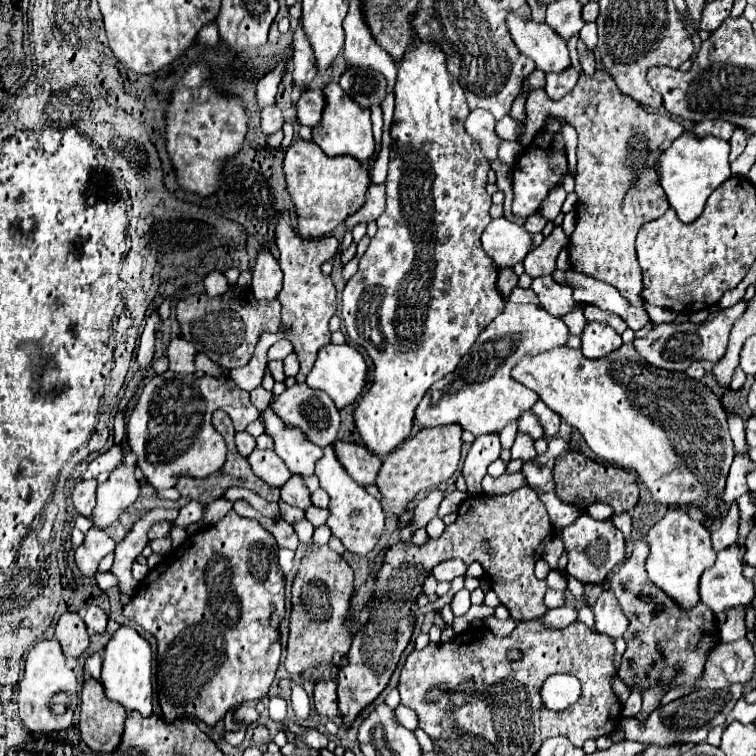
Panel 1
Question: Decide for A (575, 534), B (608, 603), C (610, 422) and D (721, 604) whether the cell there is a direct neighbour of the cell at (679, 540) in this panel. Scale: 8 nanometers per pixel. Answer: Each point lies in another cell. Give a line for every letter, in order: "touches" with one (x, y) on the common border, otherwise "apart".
A: apart
B: apart
C: touches (678, 506)
D: touches (701, 575)

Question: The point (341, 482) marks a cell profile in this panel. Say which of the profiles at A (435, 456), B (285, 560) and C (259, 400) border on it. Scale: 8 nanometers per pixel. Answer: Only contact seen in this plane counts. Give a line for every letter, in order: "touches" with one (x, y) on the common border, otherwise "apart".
A: touches (382, 507)
B: apart
C: apart

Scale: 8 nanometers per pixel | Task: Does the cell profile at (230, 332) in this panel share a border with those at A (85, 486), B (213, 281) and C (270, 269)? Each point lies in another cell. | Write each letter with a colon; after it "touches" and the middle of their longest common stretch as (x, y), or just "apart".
A: apart
B: touches (218, 294)
C: touches (258, 298)

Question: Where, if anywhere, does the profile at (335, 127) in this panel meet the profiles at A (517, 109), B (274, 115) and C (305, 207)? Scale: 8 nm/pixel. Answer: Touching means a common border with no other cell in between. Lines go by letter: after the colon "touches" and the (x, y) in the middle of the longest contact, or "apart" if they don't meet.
A: apart
B: apart
C: touches (339, 155)

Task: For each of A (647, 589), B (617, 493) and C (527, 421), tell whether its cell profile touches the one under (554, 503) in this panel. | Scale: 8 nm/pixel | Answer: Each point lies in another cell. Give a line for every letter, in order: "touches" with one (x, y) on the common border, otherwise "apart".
A: apart
B: touches (568, 502)
C: apart

